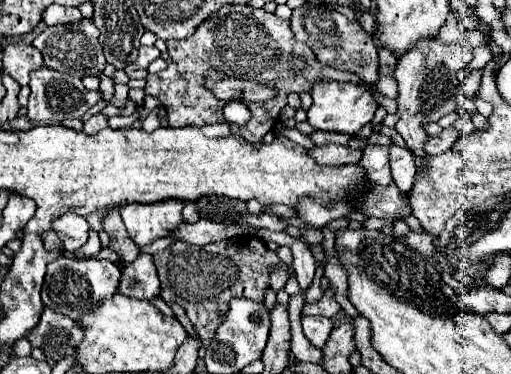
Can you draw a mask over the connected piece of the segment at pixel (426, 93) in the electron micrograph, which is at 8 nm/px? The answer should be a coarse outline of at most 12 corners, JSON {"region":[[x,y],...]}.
{"region":[[420,41],[396,69],[398,123],[426,157],[426,121],[456,111],[472,51]]}

